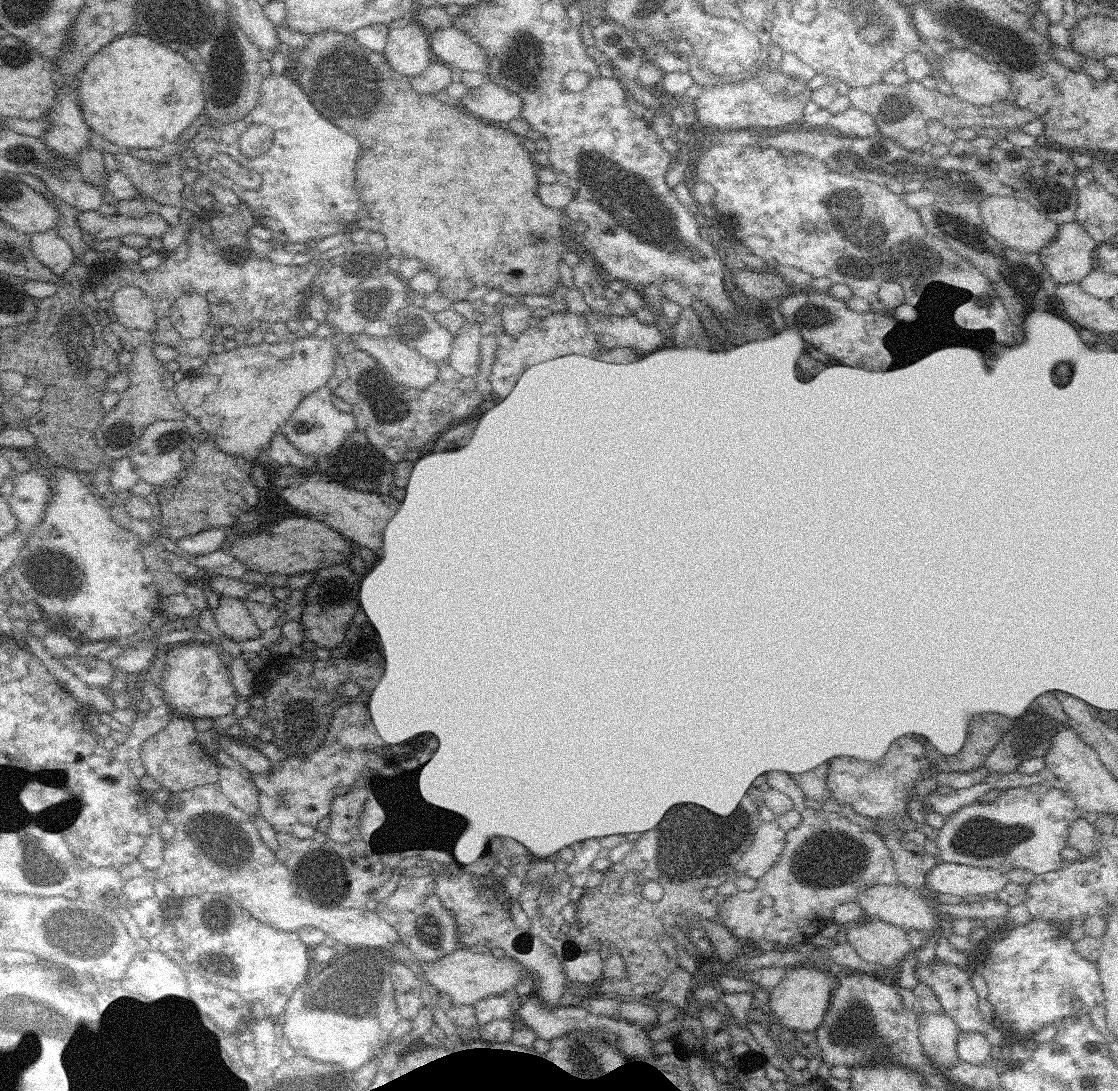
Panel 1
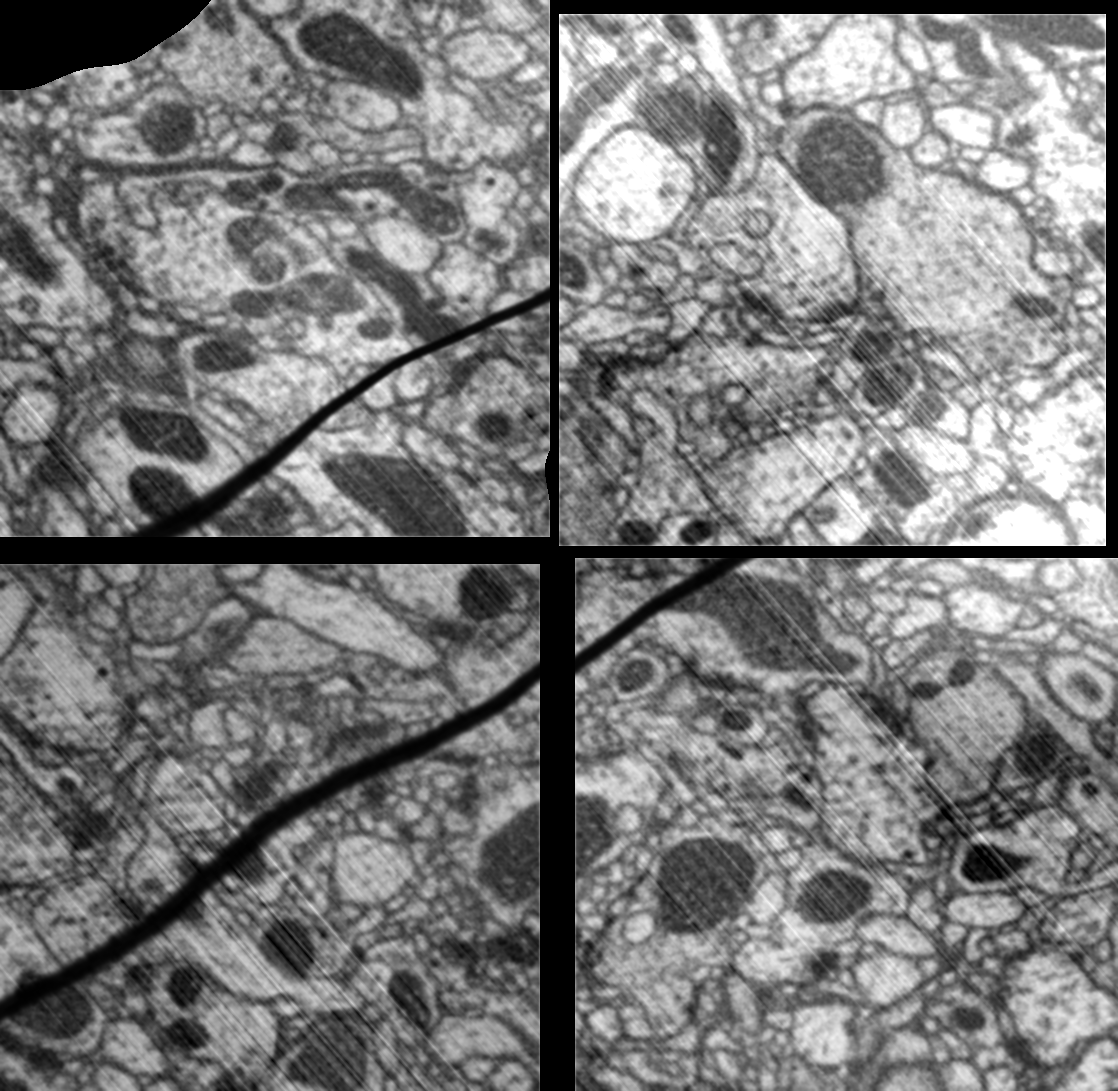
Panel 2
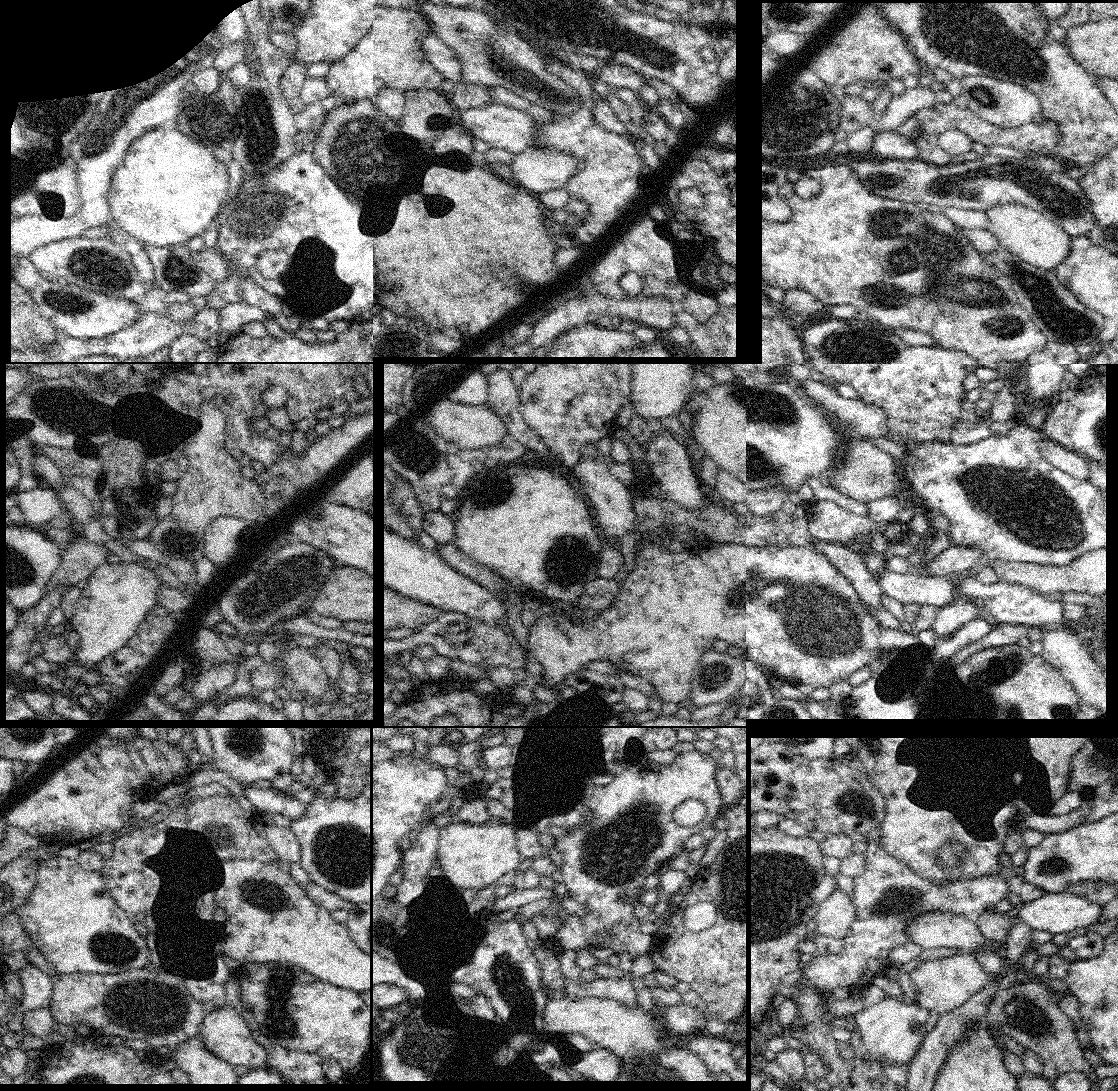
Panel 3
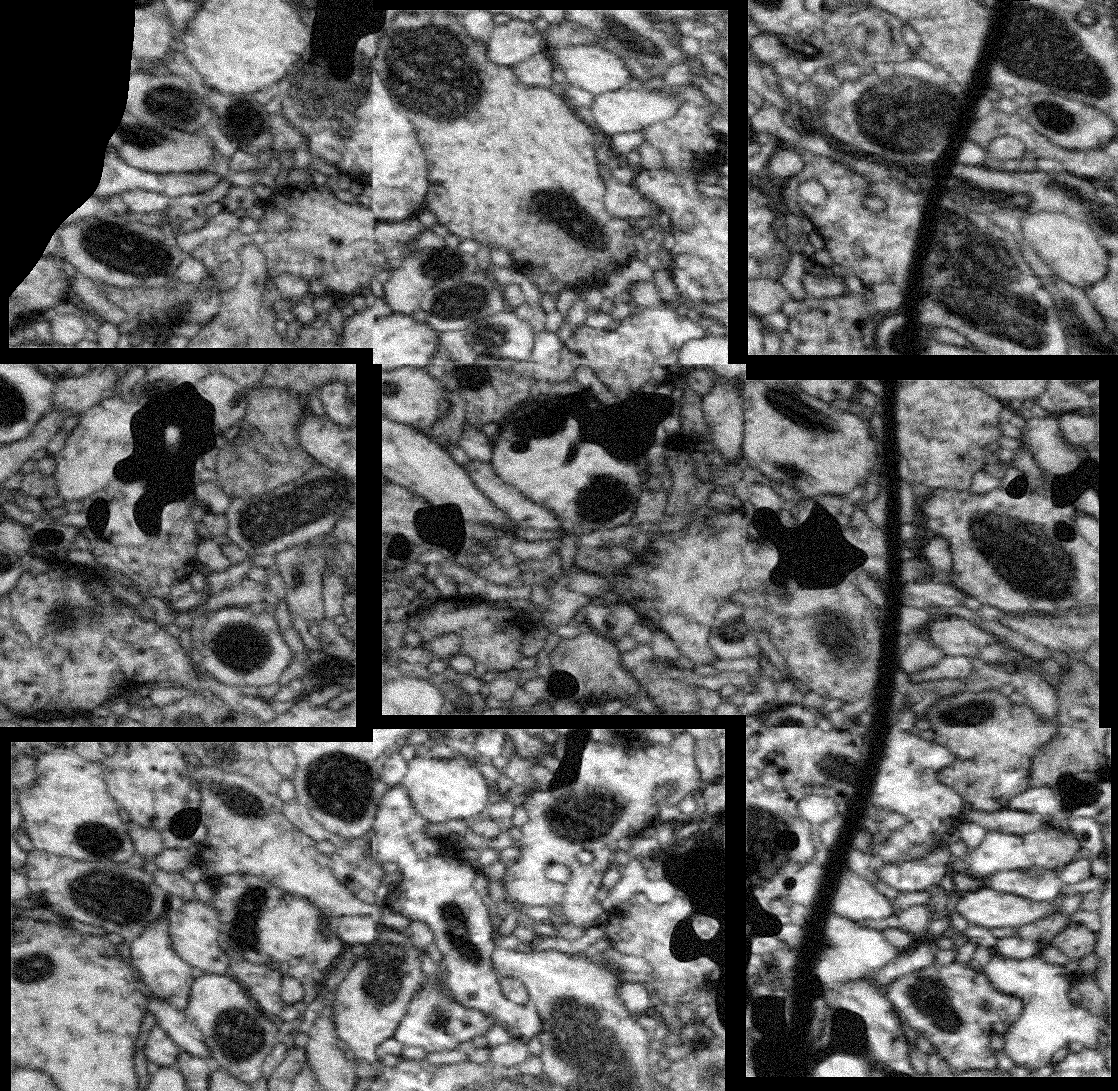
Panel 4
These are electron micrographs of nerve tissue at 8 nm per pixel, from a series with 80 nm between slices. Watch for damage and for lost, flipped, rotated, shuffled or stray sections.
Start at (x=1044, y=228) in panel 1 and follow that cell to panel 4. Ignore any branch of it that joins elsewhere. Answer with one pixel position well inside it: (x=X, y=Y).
(x=1070, y=248)

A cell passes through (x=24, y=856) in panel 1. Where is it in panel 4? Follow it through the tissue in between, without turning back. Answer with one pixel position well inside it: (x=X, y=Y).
(x=68, y=812)

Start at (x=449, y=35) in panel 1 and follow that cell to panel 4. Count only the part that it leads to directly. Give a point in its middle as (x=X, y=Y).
(x=596, y=70)

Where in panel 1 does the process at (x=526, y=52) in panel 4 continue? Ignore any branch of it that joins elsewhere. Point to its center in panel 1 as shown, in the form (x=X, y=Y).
(x=408, y=51)

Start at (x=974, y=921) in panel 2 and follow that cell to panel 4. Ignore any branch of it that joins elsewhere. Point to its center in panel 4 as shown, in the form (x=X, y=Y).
(x=988, y=907)

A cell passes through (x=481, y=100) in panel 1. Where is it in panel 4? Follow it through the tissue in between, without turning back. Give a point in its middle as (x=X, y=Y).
(x=626, y=110)

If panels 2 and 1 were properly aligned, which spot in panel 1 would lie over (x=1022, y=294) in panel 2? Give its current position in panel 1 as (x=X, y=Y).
(x=516, y=220)

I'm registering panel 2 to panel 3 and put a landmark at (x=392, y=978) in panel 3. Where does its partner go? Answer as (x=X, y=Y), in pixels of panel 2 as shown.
(x=293, y=989)

